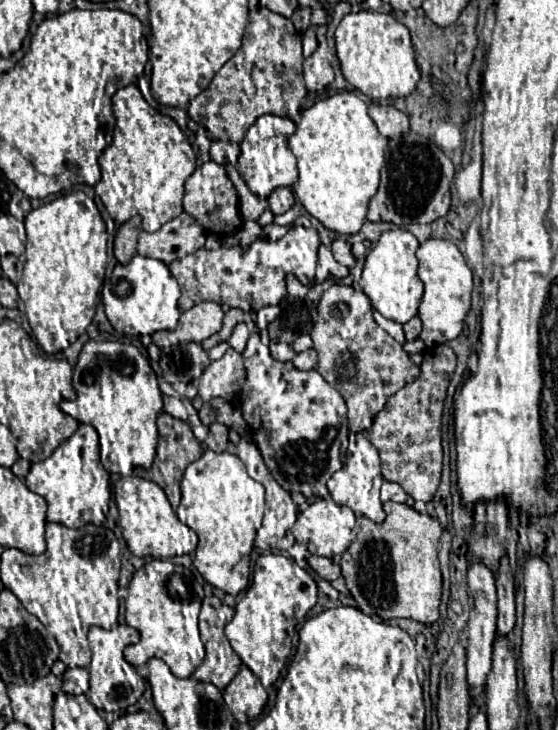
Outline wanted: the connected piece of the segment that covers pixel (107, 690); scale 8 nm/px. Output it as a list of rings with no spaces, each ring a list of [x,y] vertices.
[[[118,624],[111,630],[104,628],[90,628],[88,632],[88,642],[90,642],[90,650],[92,650],[92,664],[88,668],[90,672],[90,690],[88,690],[88,698],[90,702],[104,712],[124,712],[128,706],[136,704],[142,694],[144,694],[144,678],[138,676],[136,668],[130,666],[124,660],[124,648],[130,644],[138,643],[140,635],[134,628],[127,624]]]

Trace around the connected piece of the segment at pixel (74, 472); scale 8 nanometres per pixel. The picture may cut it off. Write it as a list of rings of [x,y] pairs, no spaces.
[[[80,424],[78,432],[62,442],[54,454],[42,462],[32,464],[26,486],[40,494],[48,504],[48,522],[56,522],[68,528],[82,528],[86,524],[102,524],[110,502],[110,476],[100,464],[98,434],[88,424]]]

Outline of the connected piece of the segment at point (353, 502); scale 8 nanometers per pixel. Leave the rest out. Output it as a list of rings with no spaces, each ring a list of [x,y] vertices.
[[[350,434],[350,446],[344,458],[344,466],[328,480],[328,492],[334,498],[336,504],[350,506],[356,516],[366,516],[374,522],[382,522],[386,518],[386,512],[380,502],[380,486],[384,478],[380,474],[380,458],[378,450],[372,446],[372,442],[364,434]]]

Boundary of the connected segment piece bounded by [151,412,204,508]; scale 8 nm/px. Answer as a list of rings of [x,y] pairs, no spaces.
[[[162,412],[158,416],[156,424],[158,424],[160,440],[158,440],[158,454],[156,454],[151,467],[153,481],[166,492],[172,508],[178,508],[178,504],[180,504],[180,480],[182,480],[182,474],[184,474],[184,470],[186,470],[188,464],[192,464],[194,460],[198,460],[202,456],[204,450],[202,450],[200,442],[194,438],[188,422],[176,420],[170,414]]]

